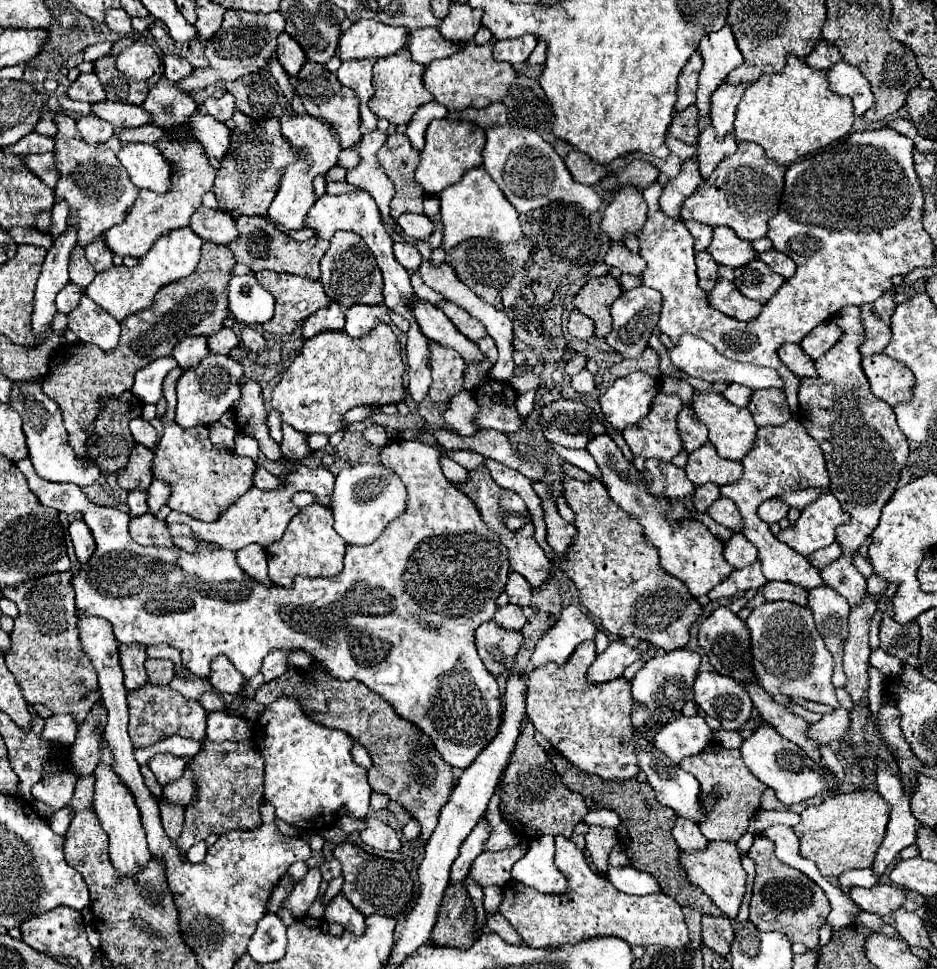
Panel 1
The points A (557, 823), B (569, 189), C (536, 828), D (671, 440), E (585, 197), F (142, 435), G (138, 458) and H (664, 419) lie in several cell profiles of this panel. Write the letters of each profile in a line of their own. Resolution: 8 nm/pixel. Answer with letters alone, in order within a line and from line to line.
A C
B E
D H
F
G

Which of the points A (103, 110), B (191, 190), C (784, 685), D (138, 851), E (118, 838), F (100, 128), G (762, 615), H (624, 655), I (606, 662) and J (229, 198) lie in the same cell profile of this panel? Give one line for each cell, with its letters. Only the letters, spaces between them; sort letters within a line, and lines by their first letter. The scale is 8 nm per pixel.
A
B
C G
D E
F
H I
J

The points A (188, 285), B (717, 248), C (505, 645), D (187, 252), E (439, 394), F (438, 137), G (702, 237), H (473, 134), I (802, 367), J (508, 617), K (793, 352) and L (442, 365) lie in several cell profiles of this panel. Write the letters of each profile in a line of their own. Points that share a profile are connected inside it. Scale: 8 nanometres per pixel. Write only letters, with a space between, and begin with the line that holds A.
A
B
C
D
E L
F H
G
I K
J

